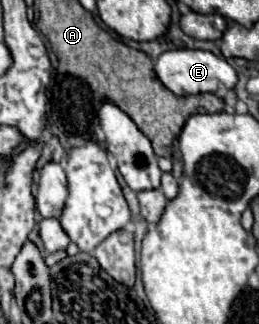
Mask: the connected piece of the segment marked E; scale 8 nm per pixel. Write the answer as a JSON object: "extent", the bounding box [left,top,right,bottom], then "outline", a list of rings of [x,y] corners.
{"extent":[155,49,237,95],"outline":[[[169,49],[157,57],[155,73],[159,81],[175,95],[215,93],[219,83],[227,85],[229,89],[233,89],[237,83],[235,69],[223,57],[217,57],[211,51],[203,51],[203,49]]]}

